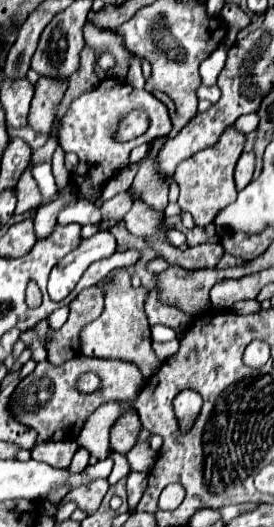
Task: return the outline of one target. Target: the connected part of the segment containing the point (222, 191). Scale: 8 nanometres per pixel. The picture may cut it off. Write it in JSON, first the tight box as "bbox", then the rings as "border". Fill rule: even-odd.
{"bbox":[173,124,245,226],"border":[[[231,124],[225,128],[221,138],[211,148],[205,148],[201,152],[197,152],[195,156],[189,156],[175,170],[173,180],[179,184],[179,208],[181,208],[181,212],[189,212],[197,226],[213,224],[217,212],[227,208],[227,204],[235,202],[237,190],[235,190],[233,170],[241,156],[241,154],[237,154],[237,148],[241,148],[241,152],[243,152],[243,146],[245,146],[245,134],[239,132]]]}

